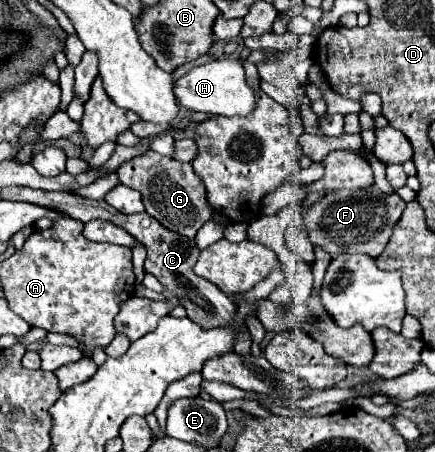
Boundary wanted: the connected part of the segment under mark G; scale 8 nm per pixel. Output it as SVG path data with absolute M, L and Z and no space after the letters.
M147 150L145 154L123 162L117 170L117 176L121 184L141 194L147 214L151 214L167 230L177 232L185 238L195 238L197 230L213 216L213 208L207 202L203 180L195 174L191 164L169 160L167 156Z

